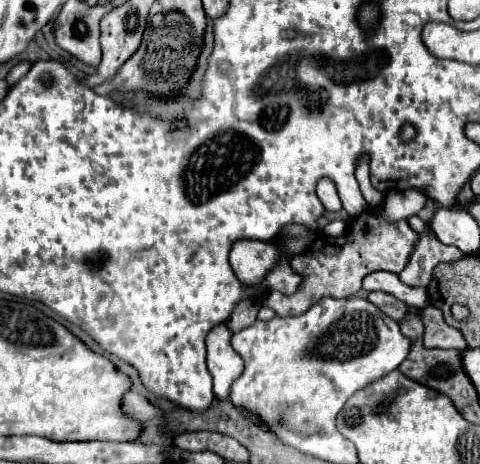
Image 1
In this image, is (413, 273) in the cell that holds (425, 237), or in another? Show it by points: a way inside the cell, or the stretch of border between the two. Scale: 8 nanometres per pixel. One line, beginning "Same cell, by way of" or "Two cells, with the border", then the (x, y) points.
Same cell, by way of (414, 267)

